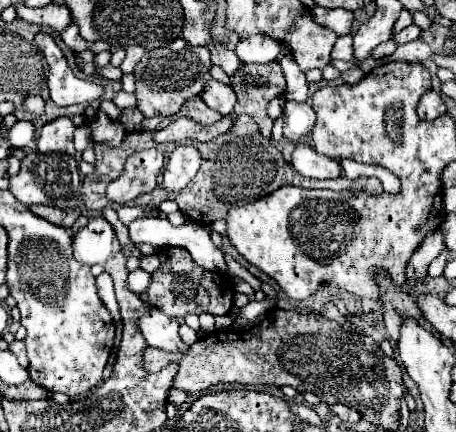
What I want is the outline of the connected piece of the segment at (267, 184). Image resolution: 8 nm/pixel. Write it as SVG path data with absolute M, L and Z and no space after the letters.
M240 114L238 122L234 124L234 128L228 134L238 136L236 138L238 144L228 142L228 136L218 136L210 142L204 142L206 146L196 144L196 148L202 152L202 166L200 166L198 174L184 190L168 192L168 200L174 200L184 214L188 214L194 222L198 222L202 226L212 224L214 220L224 220L230 206L248 204L252 200L258 200L258 198L278 190L280 186L286 186L286 184L300 186L300 188L330 188L336 192L342 192L342 190L364 192L364 194L372 194L372 196L380 196L384 192L378 178L356 178L356 180L348 180L344 176L338 180L304 178L296 170L292 170L292 166L284 160L284 156L272 144L272 140L268 140L260 134L256 122L248 114Z

